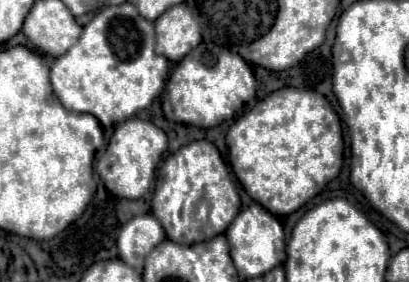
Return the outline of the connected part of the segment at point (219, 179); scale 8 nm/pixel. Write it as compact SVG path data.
M205 139L193 141L171 153L157 169L151 209L163 225L167 237L175 243L193 245L221 235L239 213L239 207L241 201L223 158L217 147Z

